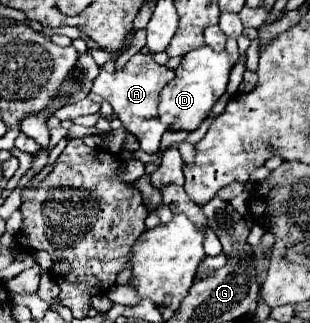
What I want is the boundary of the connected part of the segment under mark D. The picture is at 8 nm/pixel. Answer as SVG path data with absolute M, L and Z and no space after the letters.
M201 46L185 54L175 70L175 80L161 94L159 120L169 128L177 126L179 130L193 132L207 118L207 112L213 108L213 104L225 94L231 66L231 54L227 50L215 52L211 46Z

